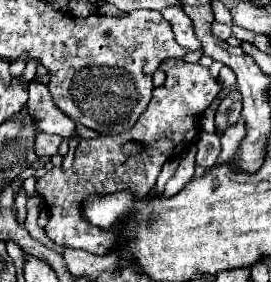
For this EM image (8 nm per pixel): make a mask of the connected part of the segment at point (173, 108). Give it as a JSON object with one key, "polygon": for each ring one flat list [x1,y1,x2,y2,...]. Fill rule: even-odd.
{"polygon":[[169,58,161,64,161,70,165,70,167,74,167,80,163,86,155,88,153,90,153,98,149,102,149,108,145,110,145,114,137,120,137,124,133,126,133,130,129,130,127,134,121,134,121,136,99,136,99,138,93,138,93,140,81,140,79,146,75,148,75,162,73,162,73,168,71,170,61,170,61,168,51,168,47,170,47,174,43,178,39,178,37,182,37,192,45,198,47,202,47,210,49,210,49,224,45,226,45,232,47,236,61,248,81,248,81,250,87,250,91,254,109,254,111,250,117,250,119,248,119,232,109,232,109,230,103,230,103,228,95,228,93,224,89,224,85,218,83,218,83,202,87,198,93,198,93,196,105,196,105,194,113,194,113,192,121,192,121,190,131,190,137,198,143,198,147,196,155,182,157,182,157,176,161,172,161,166,169,160,169,158,175,158,175,156,181,156,197,138,197,116,205,112,205,108,215,100,215,96,219,94,221,86,215,78,211,78,209,70,203,68,201,64,189,64,189,62,183,62,183,60,175,60,175,58],[125,144,137,144,137,150,127,154,123,150]]}

